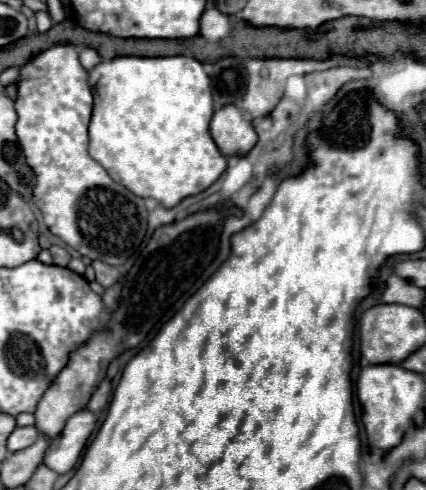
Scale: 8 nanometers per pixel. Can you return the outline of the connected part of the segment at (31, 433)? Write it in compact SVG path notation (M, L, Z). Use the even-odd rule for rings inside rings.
M17 426L17 428L13 430L13 434L9 436L9 440L7 440L7 450L9 450L9 452L23 450L23 448L31 446L31 444L37 440L37 436L39 436L39 430L37 430L35 426L25 426L25 428Z

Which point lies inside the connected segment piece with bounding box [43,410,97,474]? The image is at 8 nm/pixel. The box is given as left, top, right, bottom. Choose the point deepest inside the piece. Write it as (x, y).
(64, 451)

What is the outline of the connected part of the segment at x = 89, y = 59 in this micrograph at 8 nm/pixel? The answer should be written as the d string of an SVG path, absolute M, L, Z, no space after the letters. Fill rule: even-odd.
M79 48L79 60L81 60L81 64L83 64L87 70L91 70L91 68L95 68L95 66L101 62L101 56L99 56L99 52L93 50L93 48Z

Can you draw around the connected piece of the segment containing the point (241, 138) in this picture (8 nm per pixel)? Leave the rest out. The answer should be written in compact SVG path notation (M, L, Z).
M225 104L215 110L209 130L215 144L225 156L247 154L257 142L251 120L247 120L235 104Z

